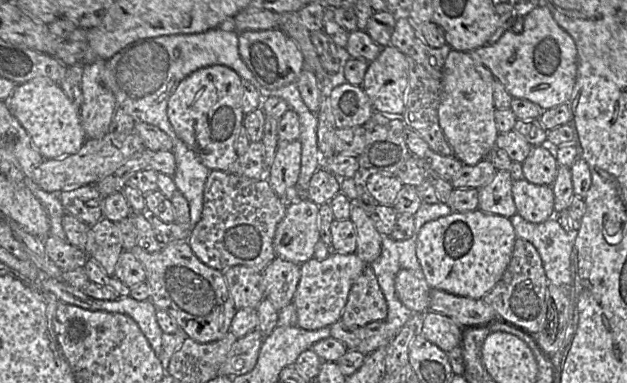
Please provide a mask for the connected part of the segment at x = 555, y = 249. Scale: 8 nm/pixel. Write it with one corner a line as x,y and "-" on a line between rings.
516,213
509,219
516,237
529,241
537,249
550,283
567,290
571,298
575,233
567,232
555,218
532,223

